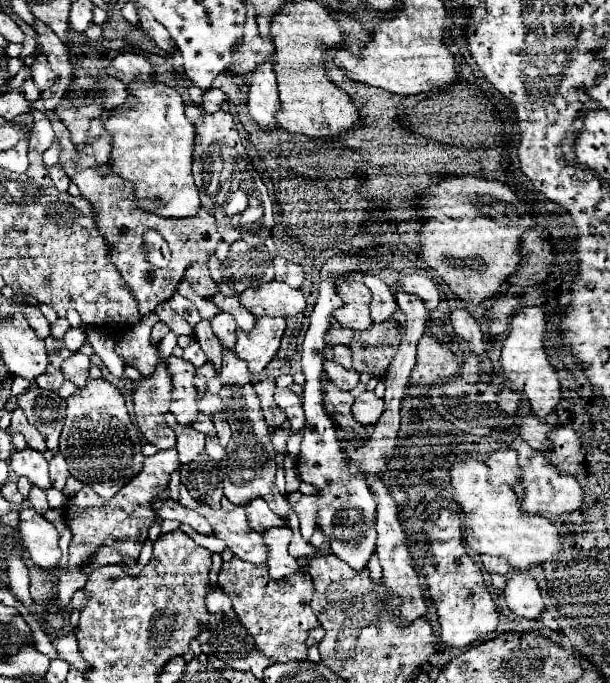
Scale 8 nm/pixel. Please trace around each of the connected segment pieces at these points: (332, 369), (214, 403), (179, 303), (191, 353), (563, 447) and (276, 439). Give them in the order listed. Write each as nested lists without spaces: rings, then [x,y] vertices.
[[[327,360],[325,364],[325,376],[329,382],[333,382],[339,390],[351,390],[355,384],[359,384],[359,374],[353,370],[347,370],[331,360]]]
[[[203,392],[197,396],[197,406],[199,406],[199,412],[211,416],[221,410],[222,402],[218,395]]]
[[[175,292],[175,296],[171,296],[171,300],[169,300],[167,304],[169,304],[177,314],[181,314],[185,320],[189,320],[189,322],[201,320],[201,316],[199,316],[197,308],[193,306],[193,302],[187,300],[187,298],[183,298],[183,296],[177,294],[177,292]]]
[[[193,338],[191,344],[183,350],[183,358],[185,358],[187,362],[191,362],[195,368],[199,368],[199,366],[203,366],[203,364],[207,362],[207,358],[205,358],[205,354],[203,354],[203,350],[199,348],[199,344],[197,344],[195,338]]]
[[[553,428],[547,438],[551,440],[551,450],[545,452],[545,458],[549,464],[553,464],[559,472],[567,472],[573,474],[577,470],[581,470],[583,462],[579,462],[579,436],[573,428]]]
[[[289,429],[276,430],[273,434],[271,441],[276,452],[286,451],[286,445],[289,437],[293,435],[293,432]]]

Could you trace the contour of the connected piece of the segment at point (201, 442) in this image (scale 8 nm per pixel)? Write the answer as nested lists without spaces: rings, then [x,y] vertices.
[[[171,414],[165,416],[165,424],[171,426],[177,434],[177,452],[179,452],[179,462],[189,464],[195,456],[199,456],[205,448],[205,434],[193,430],[191,426],[181,426],[175,422]]]

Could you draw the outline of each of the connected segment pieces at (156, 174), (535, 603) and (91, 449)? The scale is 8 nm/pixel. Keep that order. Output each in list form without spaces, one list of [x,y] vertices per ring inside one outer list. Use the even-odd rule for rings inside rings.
[[[131,82],[127,84],[129,94],[137,98],[133,106],[119,108],[117,114],[111,114],[103,128],[111,134],[111,170],[121,176],[123,180],[131,182],[135,204],[141,210],[147,210],[151,214],[163,216],[163,218],[187,218],[193,216],[195,210],[201,208],[199,204],[199,190],[193,182],[191,174],[191,154],[193,154],[193,140],[195,140],[195,128],[185,118],[185,106],[175,88],[165,86],[163,82]]]
[[[515,572],[507,576],[503,596],[511,612],[521,618],[539,618],[539,614],[543,612],[543,598],[537,582],[525,572]]]
[[[89,378],[85,388],[75,390],[67,398],[67,418],[59,440],[59,452],[65,456],[71,476],[81,480],[83,484],[89,484],[101,498],[113,498],[135,474],[139,474],[139,468],[143,466],[145,460],[145,456],[141,454],[141,432],[137,424],[131,420],[120,390],[103,378],[97,380]]]

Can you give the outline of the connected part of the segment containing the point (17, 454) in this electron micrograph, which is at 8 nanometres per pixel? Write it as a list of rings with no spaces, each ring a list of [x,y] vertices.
[[[25,448],[25,450],[15,450],[9,458],[11,468],[17,476],[25,476],[29,478],[31,484],[49,490],[51,488],[51,480],[49,480],[49,464],[43,456],[43,452],[37,452],[33,448]]]

